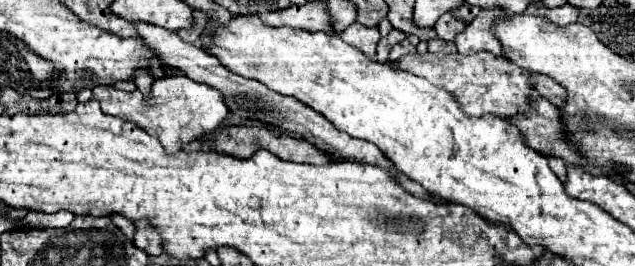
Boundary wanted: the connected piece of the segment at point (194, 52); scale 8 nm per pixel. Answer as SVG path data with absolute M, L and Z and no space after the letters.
M132 21L132 25L134 25L138 37L144 41L144 45L148 49L152 49L156 53L156 57L162 61L162 65L174 65L174 67L182 69L182 73L186 77L218 89L226 97L226 105L230 107L232 113L236 113L244 119L260 119L264 123L278 125L284 131L294 131L294 133L302 135L304 139L312 141L314 145L318 145L320 149L326 149L326 153L338 153L338 157L342 157L342 159L362 161L362 163L370 163L370 165L386 165L386 169L394 169L390 165L390 161L386 161L386 157L382 157L382 153L378 153L378 147L374 147L366 141L358 141L346 133L340 133L338 129L334 129L334 125L330 125L330 121L326 121L320 113L308 109L308 106L300 103L298 99L284 97L284 95L268 89L260 81L246 79L246 77L232 73L230 69L220 65L214 55L206 53L204 49L200 49L192 43L184 43L174 31L168 31L164 27L150 25L144 21Z

